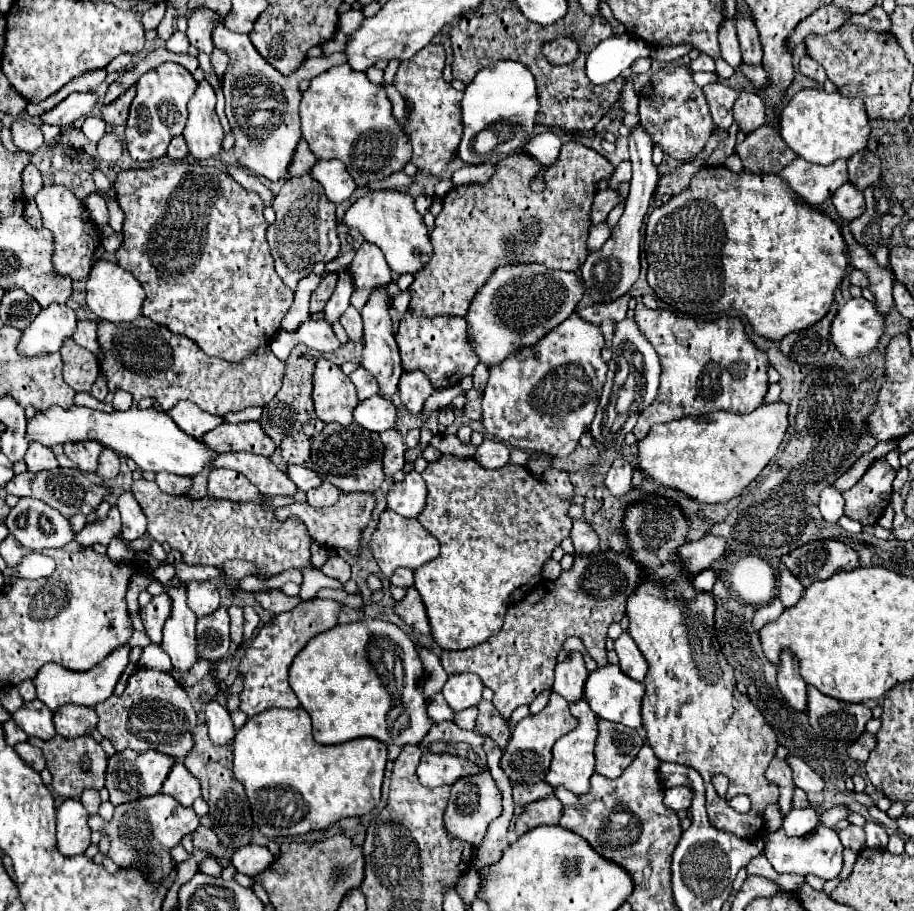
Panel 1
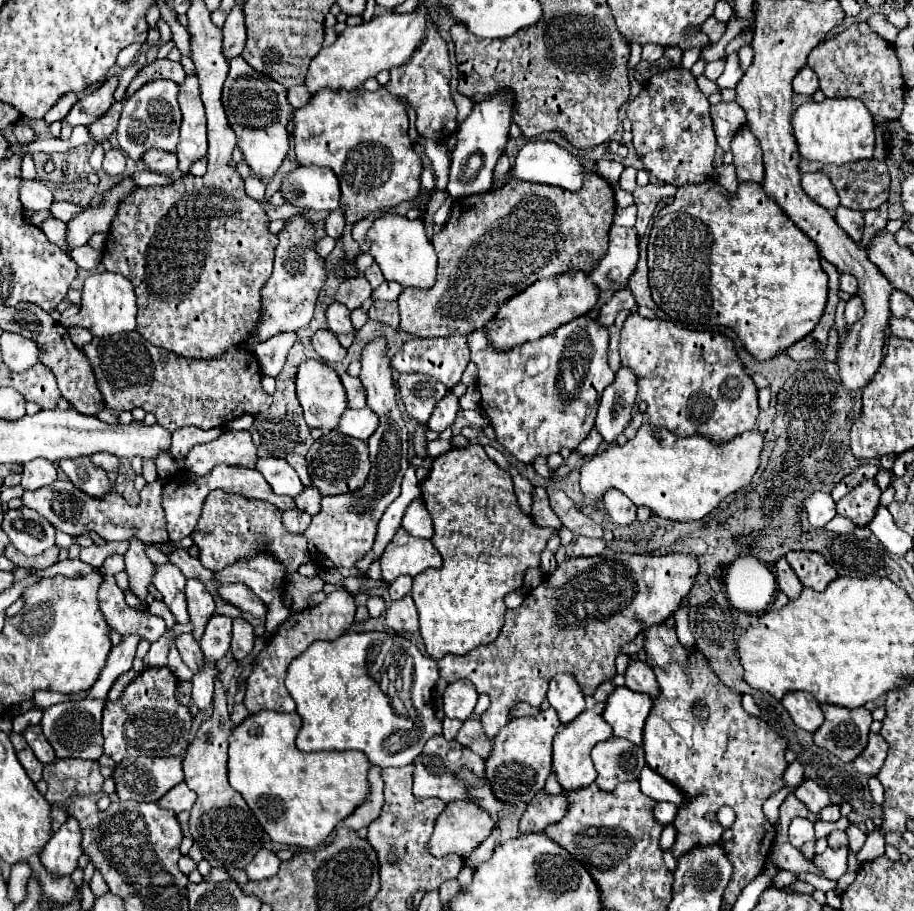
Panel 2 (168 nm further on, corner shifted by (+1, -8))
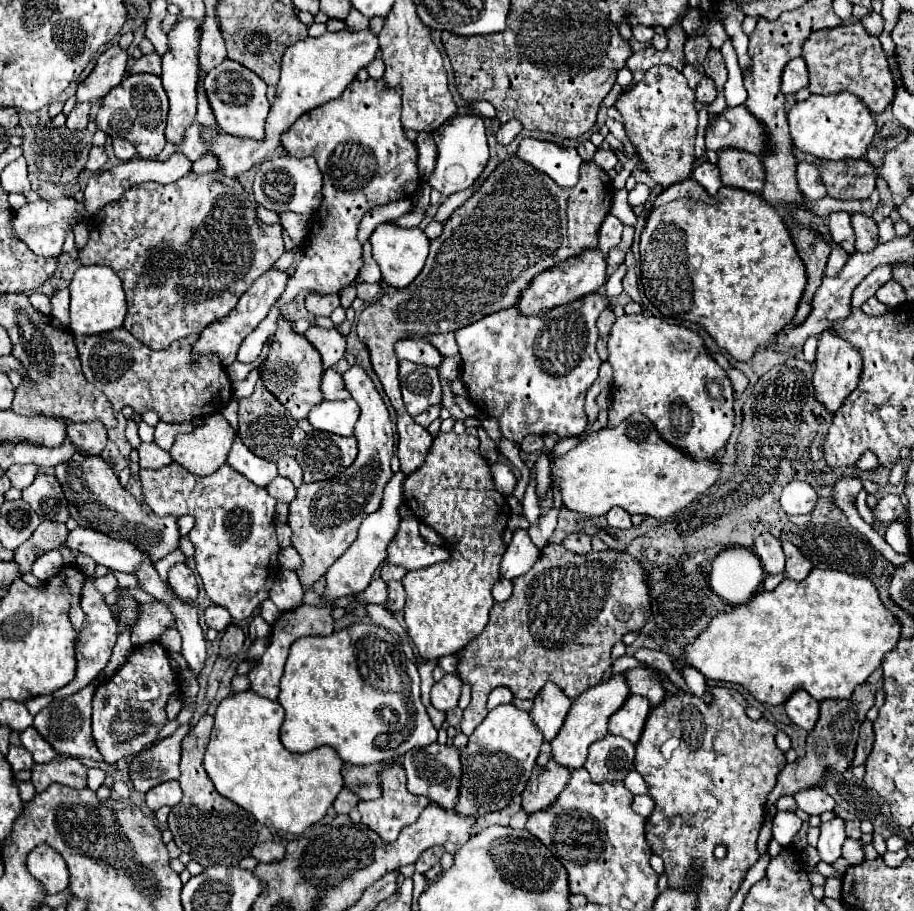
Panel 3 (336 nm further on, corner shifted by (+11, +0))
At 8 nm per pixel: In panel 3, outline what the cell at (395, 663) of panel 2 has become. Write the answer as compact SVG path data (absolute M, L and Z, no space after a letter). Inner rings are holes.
M351 624L331 636L293 642L281 676L279 704L285 708L281 742L291 752L331 746L343 762L367 766L401 758L411 748L437 740L437 730L419 698L415 664L403 654L397 636L375 624Z

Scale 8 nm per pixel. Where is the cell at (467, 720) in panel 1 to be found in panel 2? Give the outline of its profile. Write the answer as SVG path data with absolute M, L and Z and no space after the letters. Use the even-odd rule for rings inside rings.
M445 718L445 720L443 720L443 738L445 738L445 740L455 740L461 724L463 724L463 722L459 722L459 720L449 720L449 718Z

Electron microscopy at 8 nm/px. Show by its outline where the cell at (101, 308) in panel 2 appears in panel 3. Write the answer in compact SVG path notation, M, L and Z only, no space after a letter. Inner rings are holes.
M81 266L71 284L71 332L73 334L101 334L109 332L115 328L123 326L125 312L127 312L127 302L125 302L125 292L121 286L121 278L107 266Z

